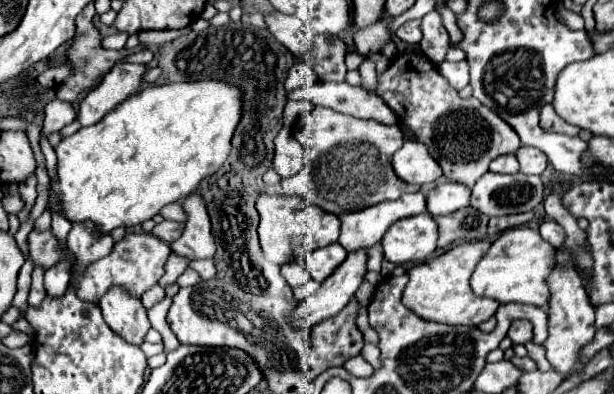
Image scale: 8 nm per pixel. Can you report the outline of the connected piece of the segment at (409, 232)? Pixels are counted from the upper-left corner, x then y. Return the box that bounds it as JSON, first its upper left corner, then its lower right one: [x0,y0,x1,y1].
[384,213,438,263]

